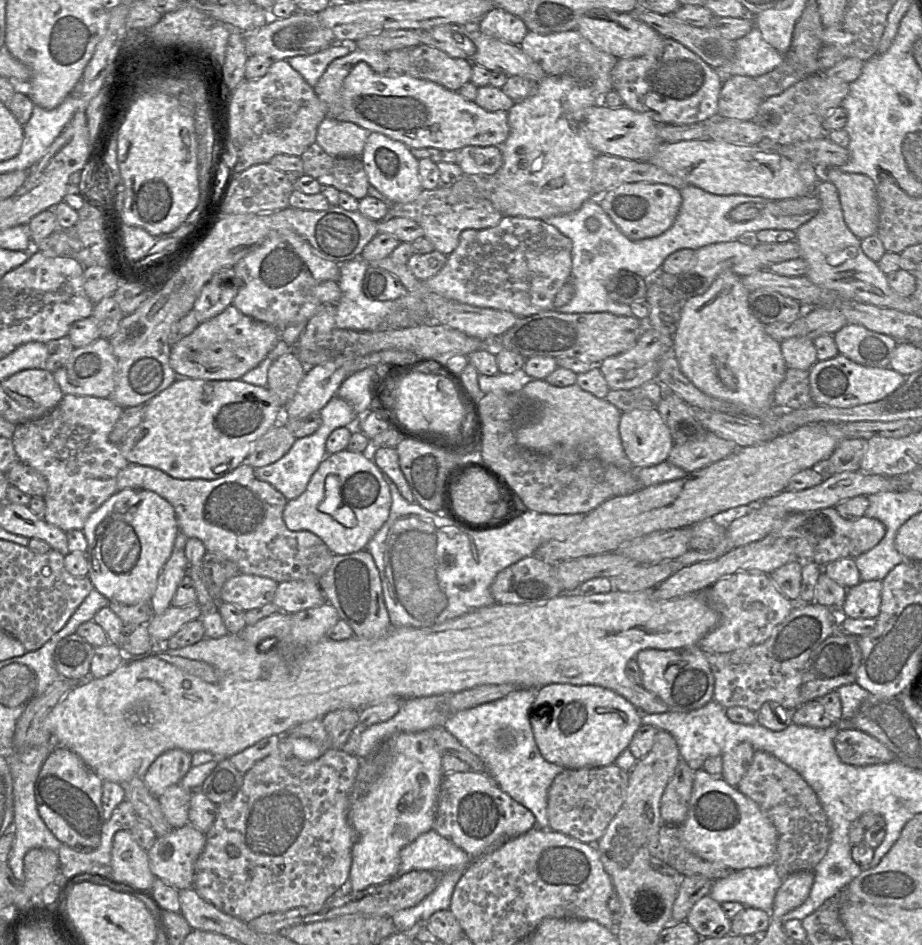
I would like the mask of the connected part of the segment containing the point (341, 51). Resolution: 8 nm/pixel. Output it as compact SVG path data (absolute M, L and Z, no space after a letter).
M335 42L322 51L311 55L290 57L287 61L311 87L315 87L330 63L349 54L352 50L352 43Z

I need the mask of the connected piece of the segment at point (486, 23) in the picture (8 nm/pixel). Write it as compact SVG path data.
M493 7L477 23L478 29L502 41L520 45L529 31L524 21L499 7Z

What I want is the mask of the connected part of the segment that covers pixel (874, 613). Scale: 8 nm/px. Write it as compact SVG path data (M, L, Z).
M880 580L861 581L848 589L842 616L853 619L877 618L880 613L883 583Z

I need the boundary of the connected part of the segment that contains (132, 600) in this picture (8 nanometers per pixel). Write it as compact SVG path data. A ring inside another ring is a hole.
M123 489L115 492L97 510L90 514L82 529L87 539L88 578L95 589L108 600L133 605L150 601L160 571L174 549L179 526L172 505L153 491Z

